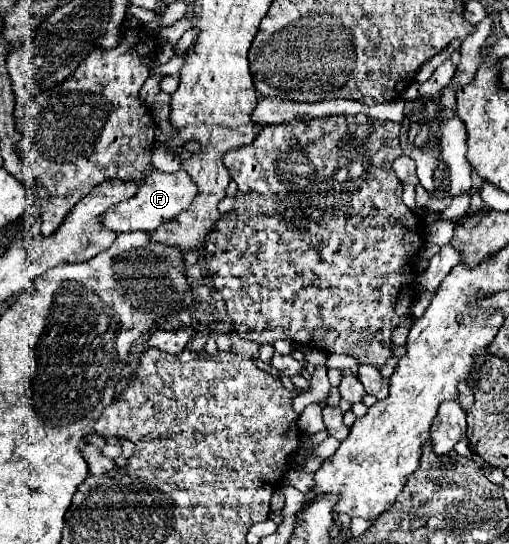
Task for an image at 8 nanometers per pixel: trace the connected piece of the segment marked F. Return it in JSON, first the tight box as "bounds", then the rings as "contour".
{"bounds":[102,170,196,232],"contour":[[[152,170],[150,174],[146,174],[144,184],[138,188],[136,196],[120,202],[116,206],[112,206],[104,216],[102,222],[106,228],[114,230],[114,232],[134,232],[134,230],[156,230],[160,224],[176,218],[182,210],[186,210],[190,206],[190,202],[194,200],[196,194],[196,186],[194,182],[190,182],[190,174],[186,174],[186,170],[178,170],[178,172],[160,172],[160,170]]]}

